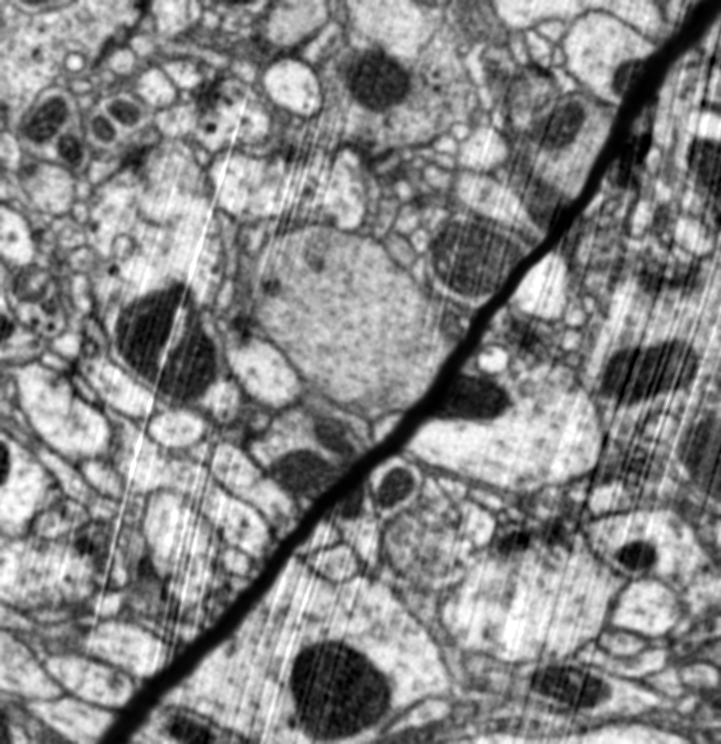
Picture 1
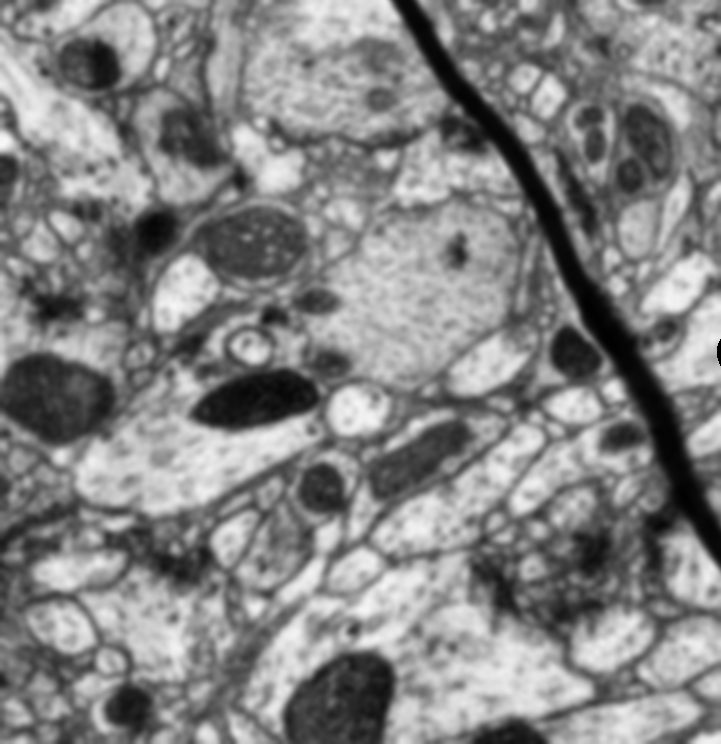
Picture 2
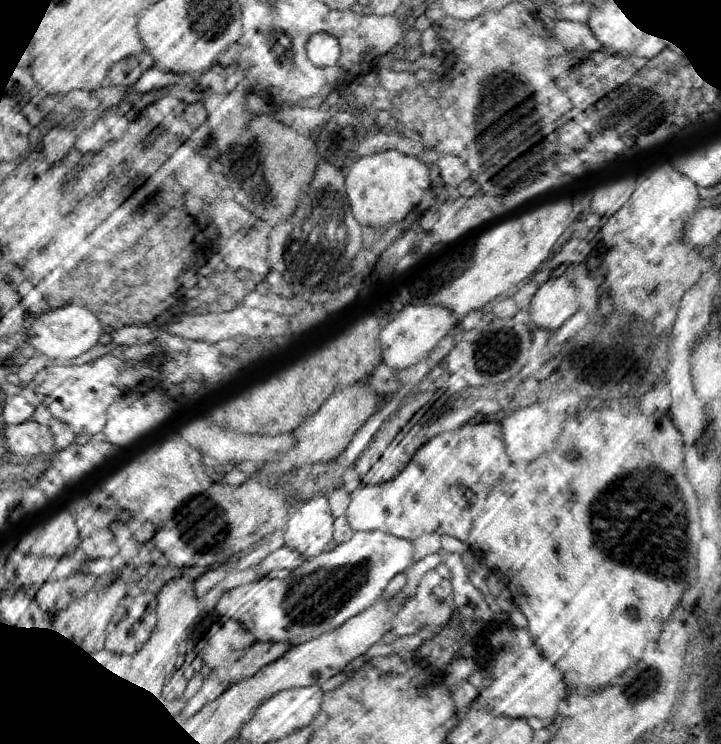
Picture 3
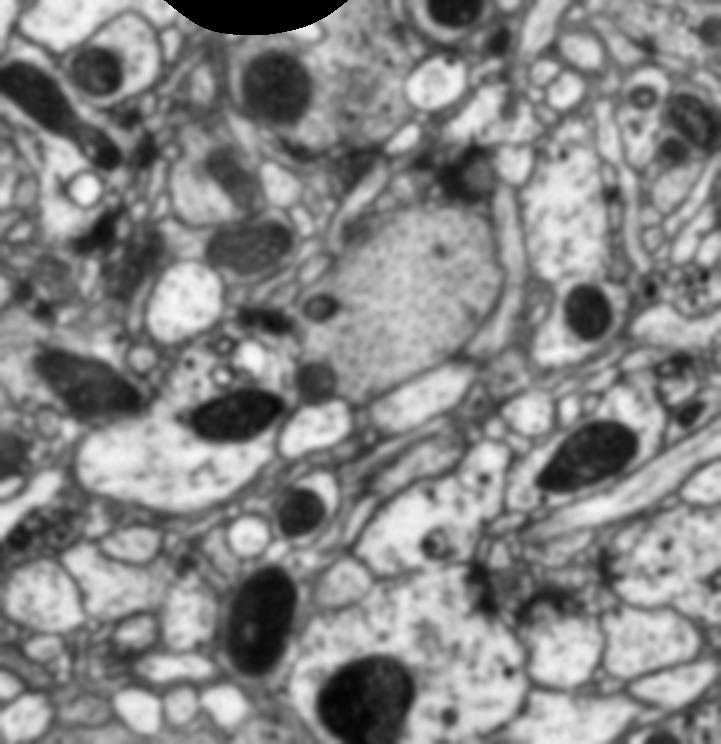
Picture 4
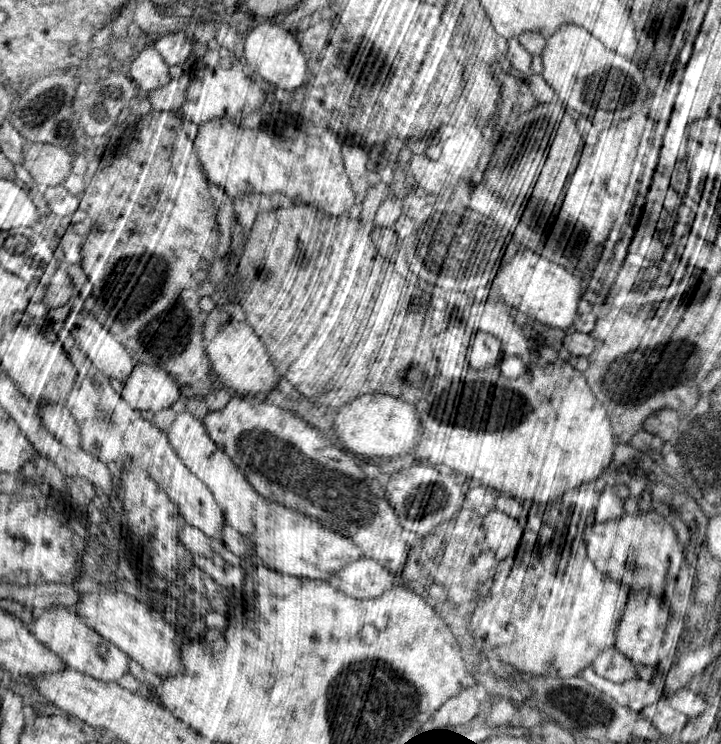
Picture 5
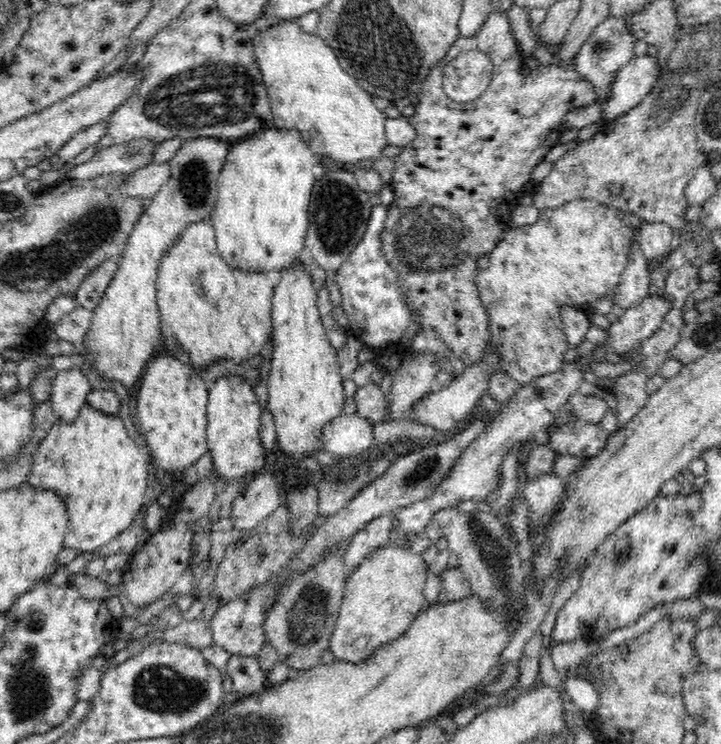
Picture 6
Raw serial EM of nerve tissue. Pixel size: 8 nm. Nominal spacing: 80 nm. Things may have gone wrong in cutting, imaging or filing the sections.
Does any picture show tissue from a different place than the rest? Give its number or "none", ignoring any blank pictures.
6

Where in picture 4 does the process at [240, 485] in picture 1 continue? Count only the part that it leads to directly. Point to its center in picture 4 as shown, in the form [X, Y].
[435, 523]

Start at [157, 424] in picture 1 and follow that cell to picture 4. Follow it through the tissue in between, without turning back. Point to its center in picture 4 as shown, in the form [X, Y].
[534, 413]

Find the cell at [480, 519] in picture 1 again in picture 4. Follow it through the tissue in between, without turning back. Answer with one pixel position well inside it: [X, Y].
[248, 536]

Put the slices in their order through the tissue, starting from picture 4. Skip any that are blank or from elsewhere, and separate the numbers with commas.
4, 3, 2, 5, 1

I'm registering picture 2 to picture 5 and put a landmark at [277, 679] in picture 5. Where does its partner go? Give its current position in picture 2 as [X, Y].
[453, 650]

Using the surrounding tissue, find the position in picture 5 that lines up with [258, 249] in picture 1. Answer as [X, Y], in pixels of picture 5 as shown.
[252, 231]

